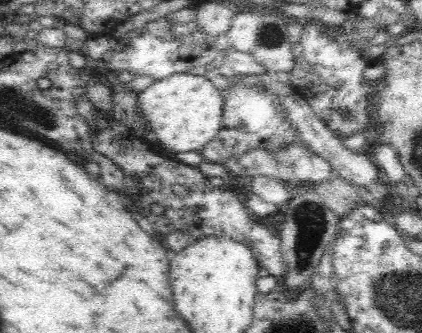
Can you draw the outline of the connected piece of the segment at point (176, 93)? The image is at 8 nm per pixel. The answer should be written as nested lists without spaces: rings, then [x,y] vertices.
[[[187,73],[168,76],[152,82],[137,94],[137,98],[135,111],[141,116],[146,130],[156,136],[162,150],[176,153],[198,151],[218,134],[223,95],[202,76]]]

